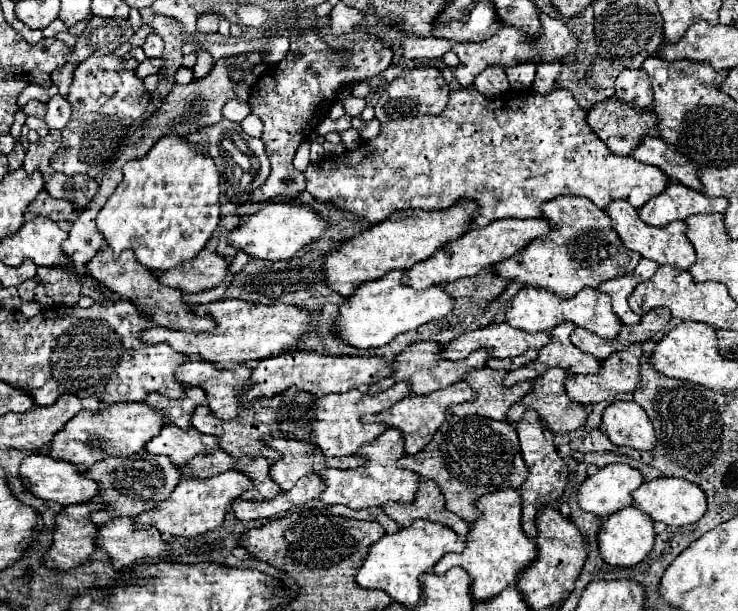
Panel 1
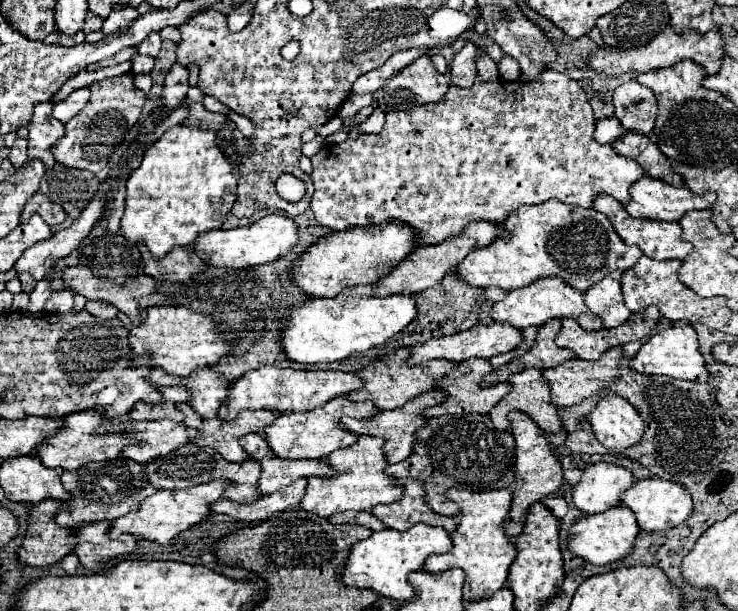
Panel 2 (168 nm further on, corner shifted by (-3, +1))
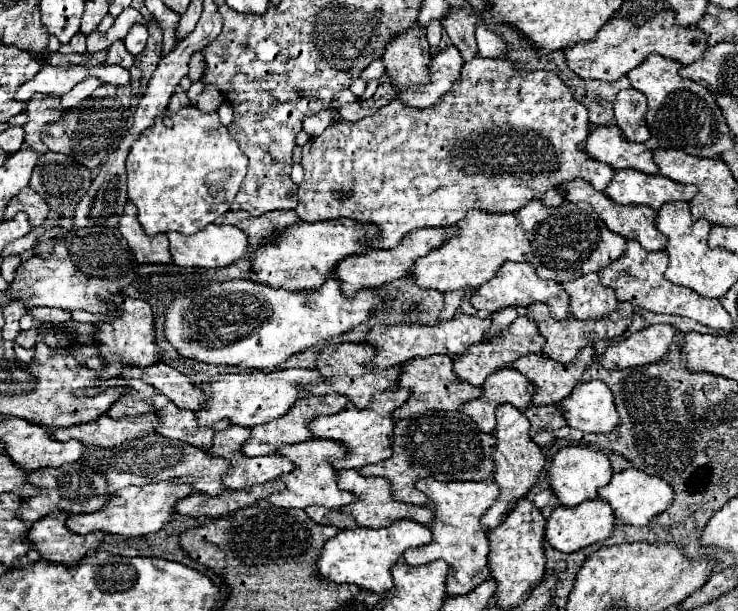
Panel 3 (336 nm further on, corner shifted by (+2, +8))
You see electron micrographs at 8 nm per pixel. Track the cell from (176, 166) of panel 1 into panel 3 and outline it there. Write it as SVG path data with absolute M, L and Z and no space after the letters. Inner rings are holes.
M184 106L176 114L158 116L158 120L154 120L154 128L146 128L140 140L134 142L134 148L130 148L126 160L128 200L136 204L138 222L148 236L168 230L194 234L230 210L246 176L246 166L246 154L230 136L228 128L218 120L218 112L202 112L196 106Z

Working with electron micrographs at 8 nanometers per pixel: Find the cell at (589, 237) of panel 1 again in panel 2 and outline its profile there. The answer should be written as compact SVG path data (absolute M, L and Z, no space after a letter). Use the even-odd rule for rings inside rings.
M551 199L545 201L541 205L523 205L519 207L519 211L515 211L505 223L503 227L511 233L511 239L505 243L501 239L497 239L495 243L491 243L485 249L477 249L471 251L465 261L457 267L457 275L459 279L463 279L465 283L473 285L473 287L501 287L505 291L511 289L519 289L519 287L527 287L529 283L535 283L537 279L545 279L545 277L561 277L567 285L571 285L573 289L579 291L587 291L591 289L595 283L599 283L605 275L613 273L613 271L627 271L631 265L635 265L639 261L639 257L643 255L639 251L639 247L629 247L625 245L611 221L595 211L595 209L583 209L583 207L571 207L569 203Z

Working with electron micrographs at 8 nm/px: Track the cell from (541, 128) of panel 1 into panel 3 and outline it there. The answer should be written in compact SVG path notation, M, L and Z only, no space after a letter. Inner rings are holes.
M472 58L470 62L464 62L460 70L460 78L454 82L450 92L442 96L434 106L416 110L400 100L392 100L390 104L382 106L374 116L362 118L358 122L338 122L330 124L320 136L310 138L302 146L302 168L304 168L304 180L298 184L298 206L294 212L298 212L298 218L302 222L318 222L318 220L334 220L334 218L350 218L360 224L374 224L378 234L368 242L370 248L394 248L398 242L414 228L440 228L440 226L452 226L458 224L462 218L466 218L468 210L484 210L484 212L516 212L518 208L526 206L532 200L542 200L546 206L560 206L564 204L562 192L558 192L556 186L570 182L574 178L582 178L590 182L598 192L604 192L604 188L610 184L610 178L614 176L614 168L608 164L600 164L592 158L588 158L582 150L580 144L586 140L590 124L588 124L588 110L574 100L570 94L570 88L554 74L554 72L518 72L514 70L512 62L500 60L500 58Z

